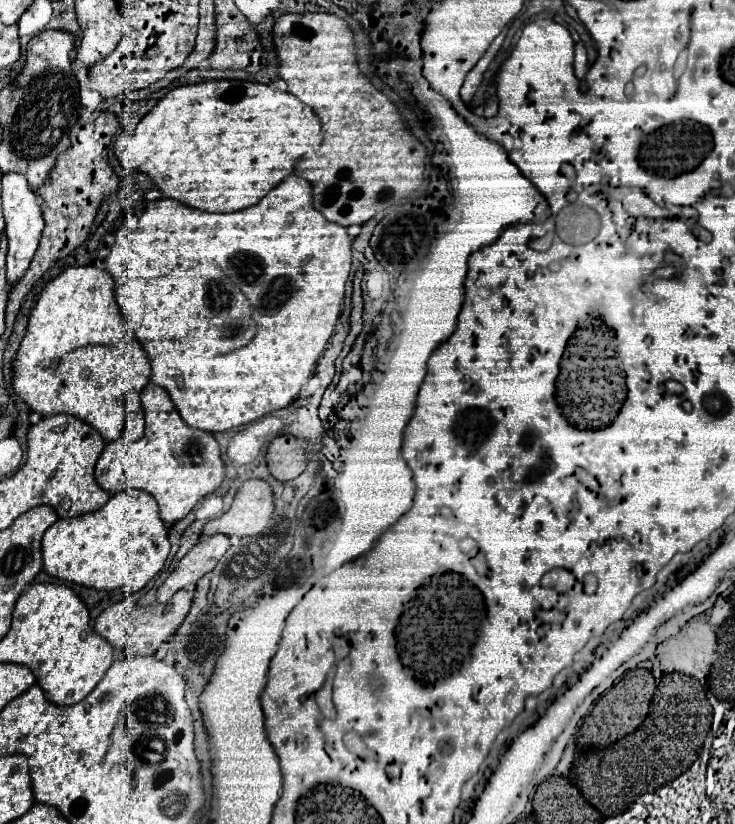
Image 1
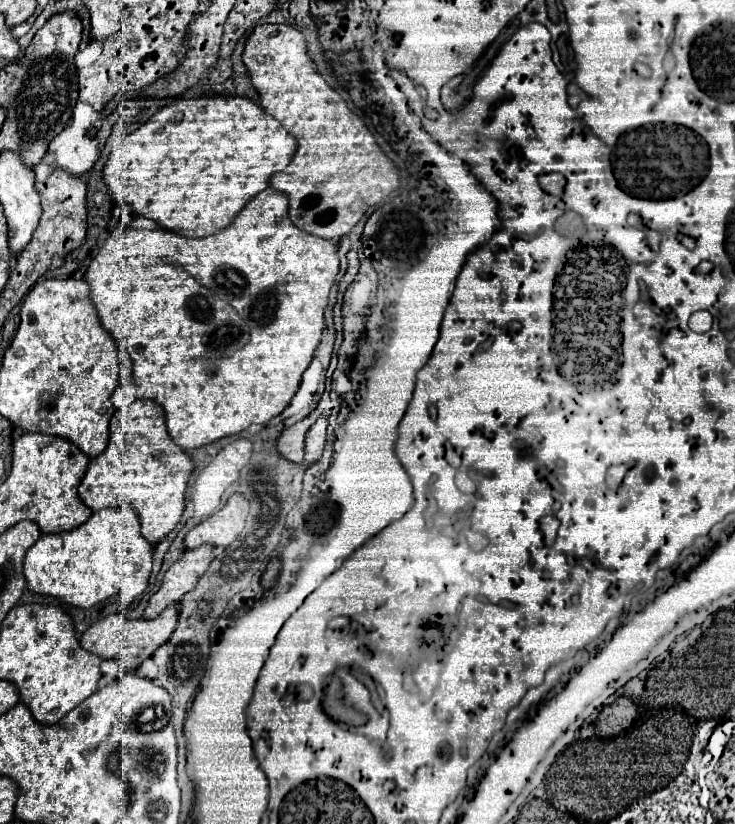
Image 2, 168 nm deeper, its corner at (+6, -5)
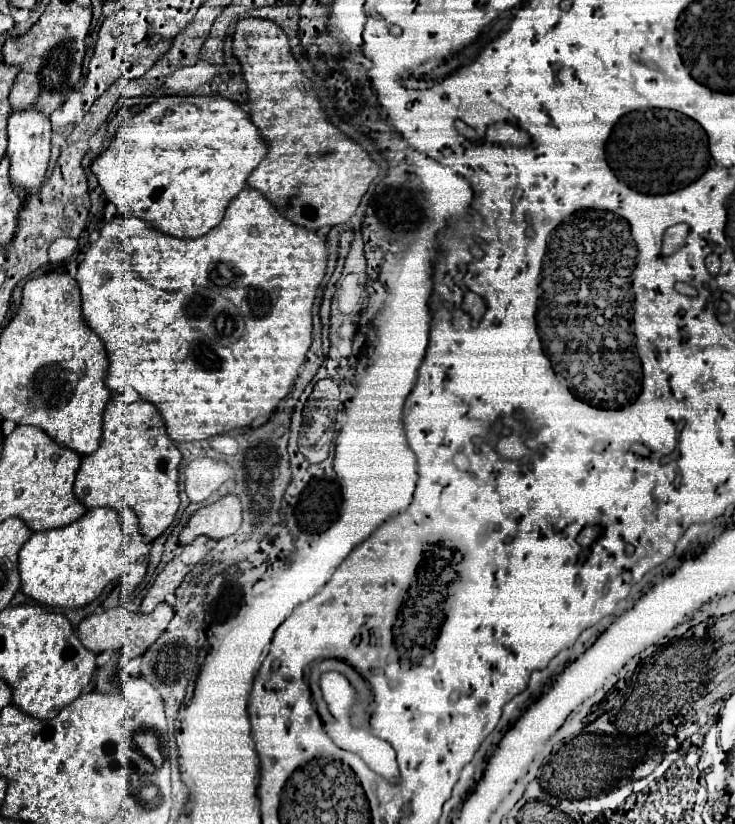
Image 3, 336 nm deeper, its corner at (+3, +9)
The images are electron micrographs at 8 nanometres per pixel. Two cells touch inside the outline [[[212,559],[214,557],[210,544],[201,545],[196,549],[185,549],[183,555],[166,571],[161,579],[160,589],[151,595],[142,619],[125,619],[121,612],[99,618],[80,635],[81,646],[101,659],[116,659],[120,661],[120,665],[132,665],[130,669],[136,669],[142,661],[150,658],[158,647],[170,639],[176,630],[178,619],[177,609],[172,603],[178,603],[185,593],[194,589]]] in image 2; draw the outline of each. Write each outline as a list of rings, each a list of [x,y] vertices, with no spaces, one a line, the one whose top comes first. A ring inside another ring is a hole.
[[[210,544],[201,545],[196,549],[185,549],[183,555],[172,563],[161,579],[160,589],[151,595],[143,618],[155,619],[166,607],[178,603],[185,593],[194,589],[212,559],[214,557]]]
[[[173,604],[166,607],[155,619],[125,619],[121,612],[117,612],[95,620],[80,635],[79,640],[84,650],[100,656],[101,659],[116,659],[120,661],[120,665],[132,665],[130,669],[136,669],[170,639],[176,630],[177,619],[177,609]]]

